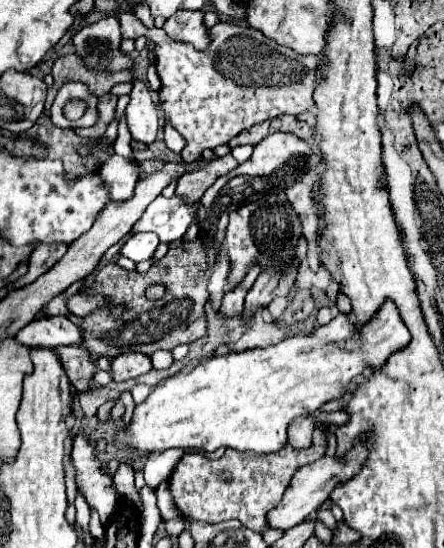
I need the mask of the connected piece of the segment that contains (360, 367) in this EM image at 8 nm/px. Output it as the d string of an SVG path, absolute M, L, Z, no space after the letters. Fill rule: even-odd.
M394 301L382 303L372 321L358 325L354 315L338 313L330 323L312 329L308 335L288 337L268 347L256 347L246 351L232 351L226 355L210 357L190 373L176 373L158 385L148 399L134 409L132 423L118 433L116 445L136 449L140 457L170 447L180 449L204 449L216 451L218 447L232 447L238 451L274 453L288 441L288 427L298 417L308 417L318 411L324 403L346 395L348 385L354 377L382 369L396 349L410 343L410 331L404 325Z

